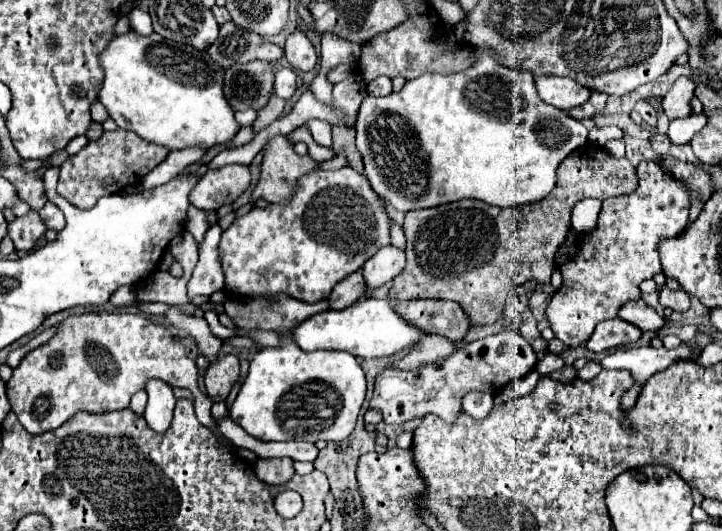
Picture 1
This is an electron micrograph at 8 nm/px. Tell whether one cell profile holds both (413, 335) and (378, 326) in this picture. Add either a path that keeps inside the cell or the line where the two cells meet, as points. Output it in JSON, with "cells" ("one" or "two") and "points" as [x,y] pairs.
{"cells":"one","points":[[396,334]]}

